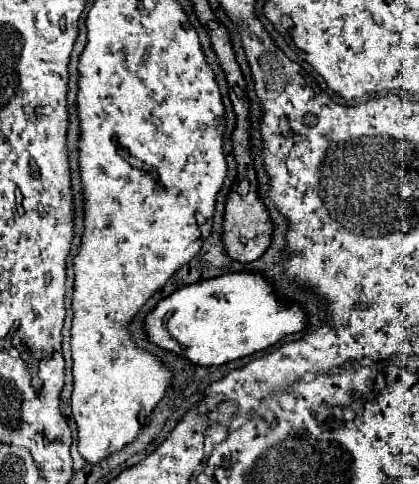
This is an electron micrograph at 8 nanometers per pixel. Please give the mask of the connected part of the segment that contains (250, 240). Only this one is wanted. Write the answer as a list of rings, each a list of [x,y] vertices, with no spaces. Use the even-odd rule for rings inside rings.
[[[264,204],[224,208],[222,244],[232,260],[254,262],[268,250],[270,236],[272,222]]]

